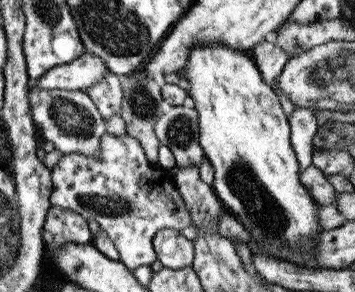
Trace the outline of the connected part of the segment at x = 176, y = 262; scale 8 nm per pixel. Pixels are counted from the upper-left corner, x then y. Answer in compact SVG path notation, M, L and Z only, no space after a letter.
M162 229L153 240L157 259L168 269L180 270L193 265L194 242L180 235L174 229Z

